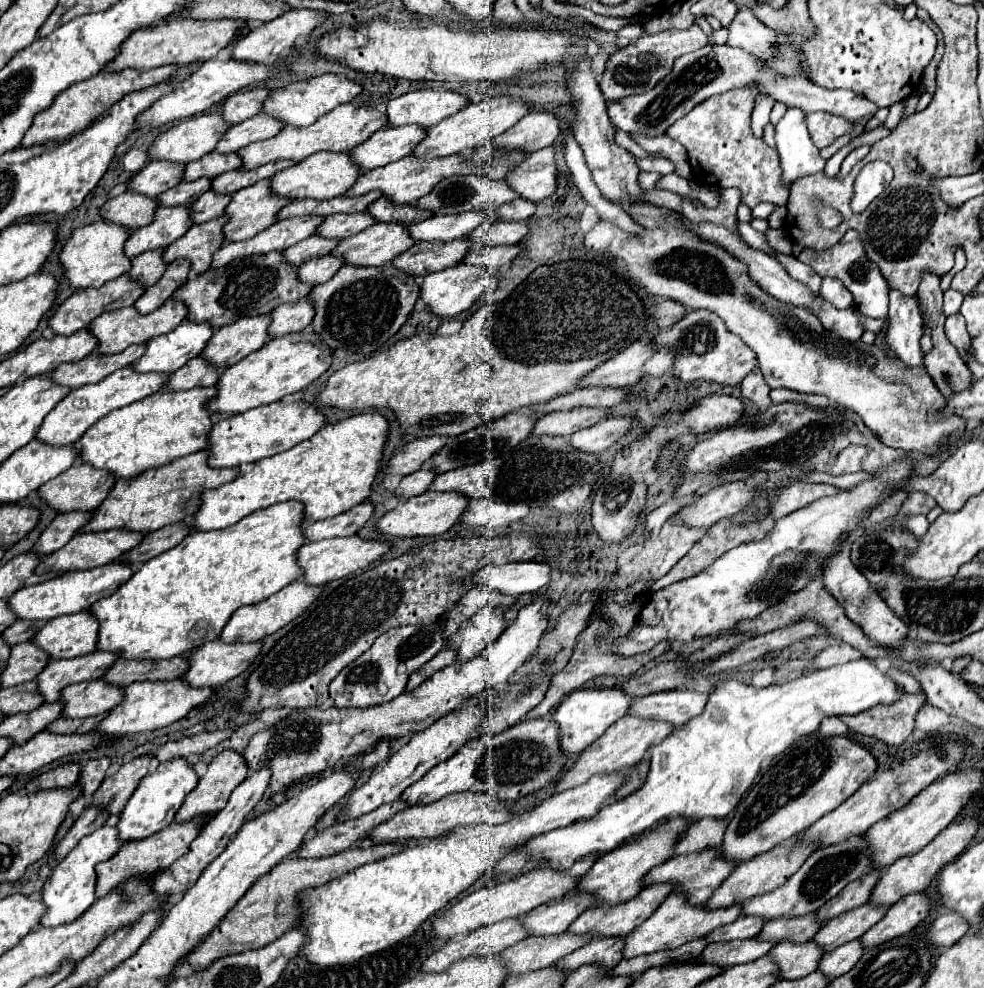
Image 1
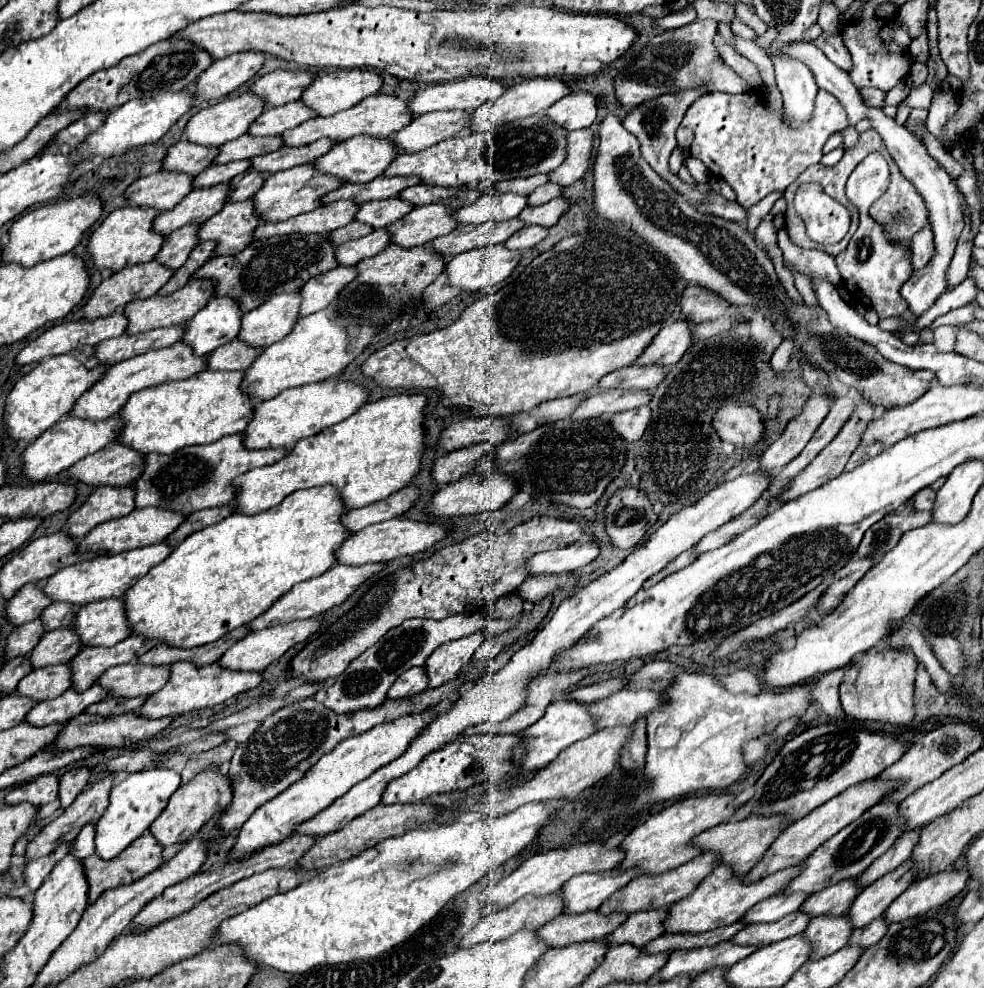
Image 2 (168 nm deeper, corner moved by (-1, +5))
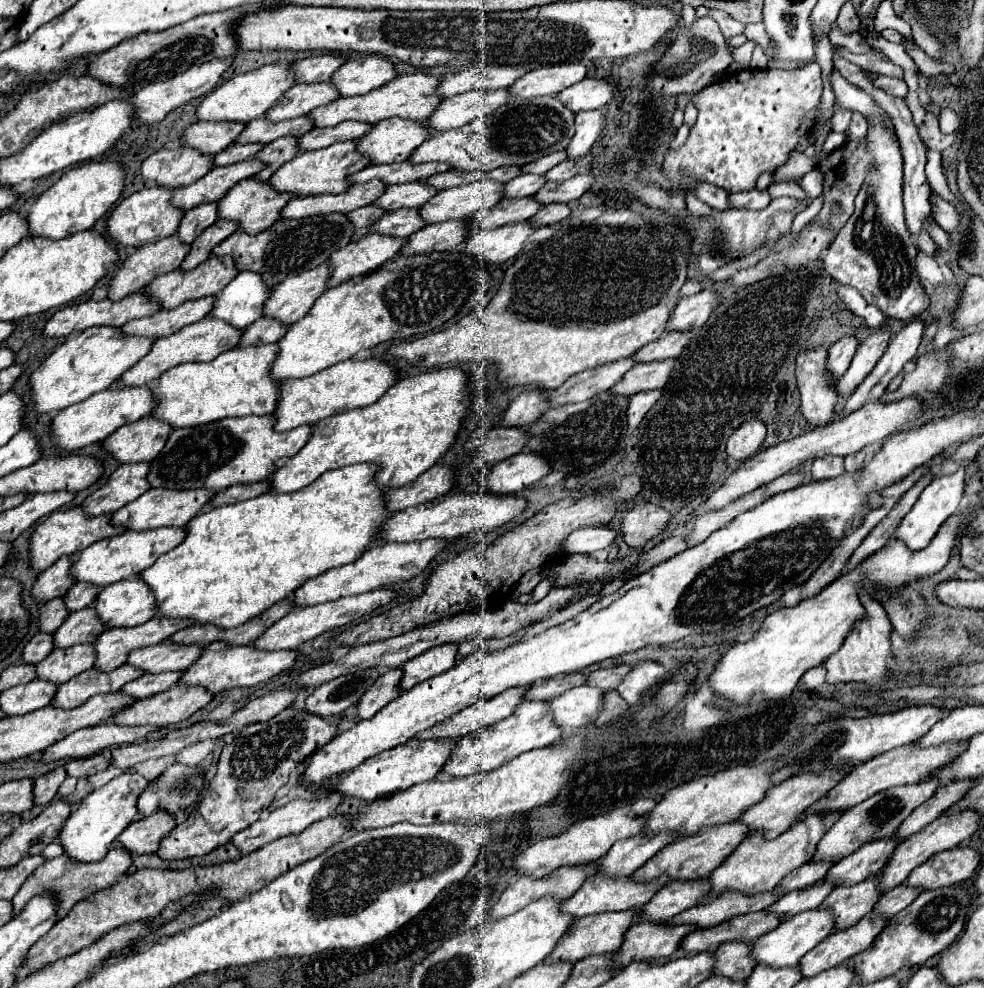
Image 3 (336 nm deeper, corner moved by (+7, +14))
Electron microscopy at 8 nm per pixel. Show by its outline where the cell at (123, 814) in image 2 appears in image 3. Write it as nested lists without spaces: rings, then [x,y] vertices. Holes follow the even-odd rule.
[[[120,774],[110,780],[106,786],[88,794],[64,822],[58,842],[64,848],[64,856],[72,862],[98,862],[106,856],[106,850],[114,844],[116,836],[134,820],[136,814],[136,796],[144,792],[148,780],[140,774]]]

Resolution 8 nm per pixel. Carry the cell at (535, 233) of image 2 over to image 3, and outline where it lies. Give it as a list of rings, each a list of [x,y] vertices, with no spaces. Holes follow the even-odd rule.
[[[554,202],[544,206],[532,220],[536,220],[536,226],[548,226],[548,224],[556,224],[564,218],[568,218],[572,212],[572,206],[566,202]]]

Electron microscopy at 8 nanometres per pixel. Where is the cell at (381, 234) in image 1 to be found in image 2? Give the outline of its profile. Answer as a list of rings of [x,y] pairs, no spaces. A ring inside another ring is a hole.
[[[440,203],[416,207],[396,223],[390,223],[386,231],[390,235],[390,241],[404,249],[420,247],[458,227],[456,221],[448,217],[448,213],[452,213],[452,209]]]

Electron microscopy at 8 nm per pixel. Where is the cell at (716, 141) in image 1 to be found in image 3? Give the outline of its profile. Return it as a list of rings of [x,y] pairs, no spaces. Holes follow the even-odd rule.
[[[816,62],[806,64],[800,70],[740,70],[724,76],[722,80],[706,86],[692,100],[688,94],[678,98],[678,108],[686,108],[690,102],[698,106],[698,120],[690,130],[688,140],[682,148],[666,154],[662,174],[672,182],[674,188],[690,192],[698,182],[708,182],[720,186],[728,192],[744,192],[756,188],[756,180],[766,170],[780,168],[790,152],[796,148],[798,140],[810,132],[816,122],[818,106],[822,96],[820,66]]]

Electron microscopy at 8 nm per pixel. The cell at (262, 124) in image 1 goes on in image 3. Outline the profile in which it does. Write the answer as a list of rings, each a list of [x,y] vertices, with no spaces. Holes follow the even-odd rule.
[[[330,82],[296,84],[266,112],[266,118],[276,120],[276,122],[292,120],[292,118],[312,112],[318,106],[326,106],[338,98],[340,98],[340,92]]]

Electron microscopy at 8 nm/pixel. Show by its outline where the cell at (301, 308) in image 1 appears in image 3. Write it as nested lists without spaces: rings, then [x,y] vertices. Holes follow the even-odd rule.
[[[368,232],[364,238],[340,248],[340,252],[330,256],[330,264],[334,268],[334,276],[328,282],[332,288],[348,278],[368,274],[380,268],[384,262],[392,260],[400,250],[408,244],[408,238],[384,236],[380,232]]]

